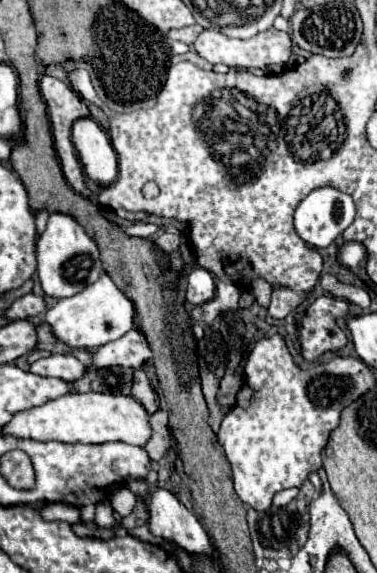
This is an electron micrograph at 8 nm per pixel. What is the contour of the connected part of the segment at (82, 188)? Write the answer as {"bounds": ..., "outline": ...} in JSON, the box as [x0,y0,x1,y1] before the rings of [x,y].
{"bounds":[40,74,92,196],"outline":[[[44,74],[44,76],[40,78],[40,94],[42,94],[42,98],[44,98],[46,106],[48,106],[48,118],[50,118],[50,126],[52,126],[54,148],[56,148],[56,154],[58,154],[58,158],[60,158],[62,172],[64,172],[66,180],[70,182],[70,186],[72,186],[78,194],[82,194],[82,196],[92,196],[92,192],[90,192],[88,186],[86,186],[86,176],[84,176],[82,164],[80,164],[80,160],[78,160],[78,154],[76,154],[76,150],[71,141],[72,124],[74,124],[74,120],[76,120],[76,112],[84,112],[82,116],[88,116],[86,104],[82,102],[82,98],[80,98],[80,102],[78,102],[78,94],[76,94],[66,82],[62,82],[62,80],[54,78],[54,76],[48,76],[48,74]]]}

